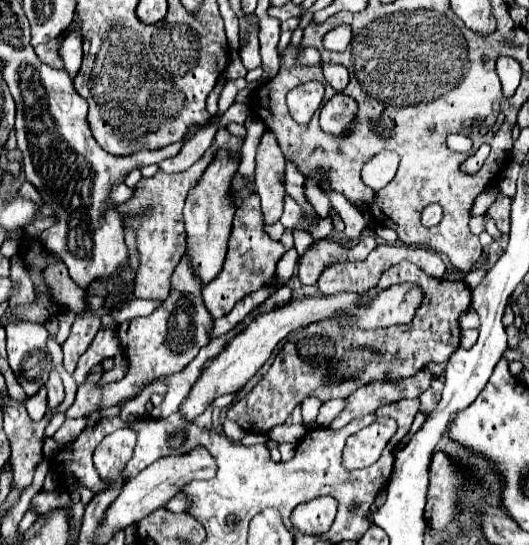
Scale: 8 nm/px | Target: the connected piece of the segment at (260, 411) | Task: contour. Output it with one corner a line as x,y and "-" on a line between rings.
402,261
390,267
382,275
378,285
368,291
368,297
398,283
412,283
422,289
422,305
412,323
402,327
360,331
354,327
340,327
332,321
318,321
288,335
288,341
278,351
268,373
248,391
242,399
234,401
226,409
226,417
238,423
244,433
264,435
272,427
282,425
294,407
302,405
302,399
316,397
322,401
348,397
360,385
380,379
402,379
414,375
430,361
442,363
456,351
460,343
458,317
470,307
470,289
464,281
448,281
428,277
422,269
410,261

